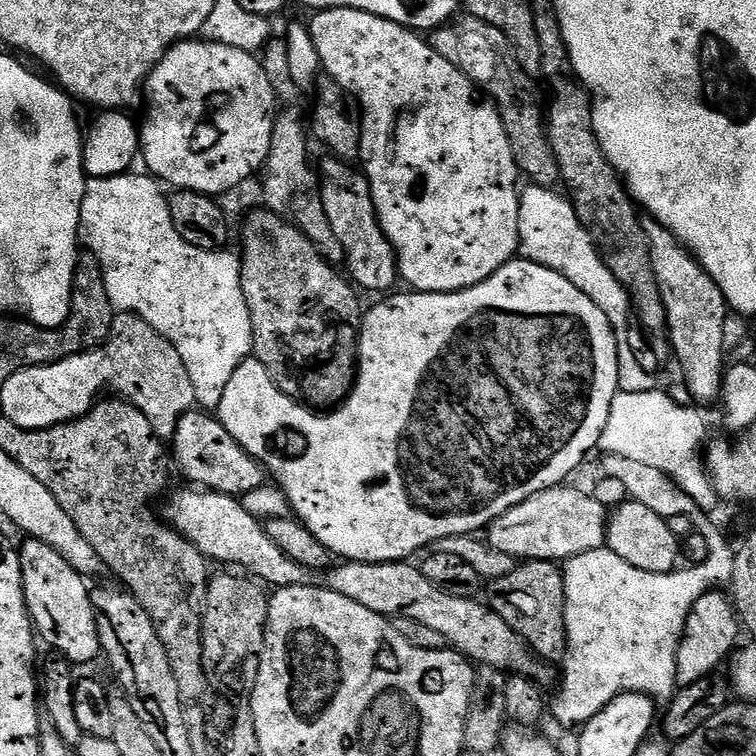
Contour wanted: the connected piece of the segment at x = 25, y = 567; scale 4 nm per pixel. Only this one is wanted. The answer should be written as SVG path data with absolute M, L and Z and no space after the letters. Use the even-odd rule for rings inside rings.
M28 538L23 541L24 545L19 545L20 569L22 570L22 582L24 583L24 601L28 607L28 614L32 617L32 623L39 639L44 640L52 648L57 648L59 655L73 665L88 664L97 655L101 655L100 639L96 629L96 611L92 605L90 595L90 584L80 573L75 572L46 542Z

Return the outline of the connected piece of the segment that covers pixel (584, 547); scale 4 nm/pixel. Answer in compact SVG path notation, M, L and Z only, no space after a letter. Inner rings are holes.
M568 487L548 488L544 492L534 494L528 500L523 500L518 506L506 510L506 514L502 514L494 523L488 525L486 529L488 544L494 546L494 550L502 550L502 554L516 557L520 562L525 560L563 562L570 559L571 556L586 554L590 550L605 547L608 539L609 509L587 491L586 493L579 492L576 488Z

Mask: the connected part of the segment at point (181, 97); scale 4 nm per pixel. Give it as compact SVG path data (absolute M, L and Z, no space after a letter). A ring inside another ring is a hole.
M203 38L182 40L174 45L154 66L154 70L148 75L148 79L142 85L142 92L143 95L148 95L148 117L145 118L144 124L142 120L142 123L139 125L142 164L144 160L145 166L149 168L145 169L157 181L163 182L165 185L173 184L171 187L176 190L205 192L207 196L216 198L221 195L219 192L228 192L231 188L236 188L239 184L246 183L255 172L257 175L263 169L266 158L270 154L270 140L276 125L278 101L274 94L274 86L270 86L270 78L266 78L266 70L263 63L253 53L246 50L238 50L234 46L215 44L213 40Z

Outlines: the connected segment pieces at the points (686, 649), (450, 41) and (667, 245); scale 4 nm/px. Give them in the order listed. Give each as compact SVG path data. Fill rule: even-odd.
M713 590L700 596L691 608L680 636L676 651L676 682L679 687L692 685L712 674L712 670L733 653L735 642L740 635L739 617L731 597L720 590Z
M464 14L431 33L430 43L434 51L446 58L446 62L458 66L458 70L462 70L462 74L469 76L477 86L492 84L490 96L500 109L500 117L510 138L510 150L514 154L519 175L529 176L532 179L529 181L535 187L555 189L561 183L560 167L548 141L546 96L541 85L536 85L532 81L535 79L520 68L520 63L512 54L512 45L504 37L502 30Z
M651 218L644 220L644 233L650 242L650 262L654 270L656 285L660 291L660 301L668 315L667 337L671 355L676 355L680 363L682 383L689 397L701 405L721 399L721 380L726 363L723 358L723 332L730 328L730 309L718 282L706 274L706 270L696 261L669 228L663 228Z

